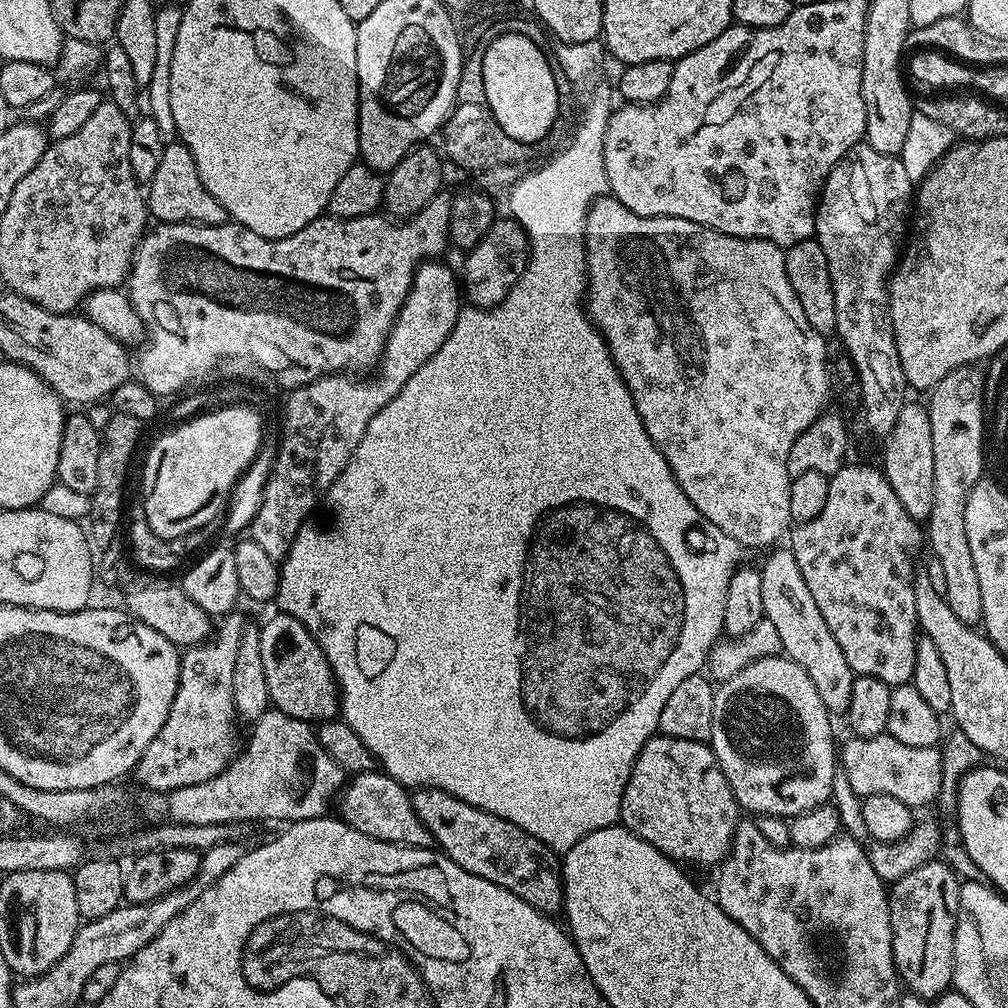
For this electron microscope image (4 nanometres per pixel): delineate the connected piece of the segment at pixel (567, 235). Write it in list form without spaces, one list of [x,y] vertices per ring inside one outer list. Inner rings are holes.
[[[594,39],[594,40],[591,40],[591,41],[590,41],[590,42],[570,42],[570,43],[569,43],[569,44],[561,44],[561,43],[557,43],[557,44],[556,44],[556,45],[555,45],[555,47],[556,47],[556,56],[555,56],[555,52],[554,52],[554,60],[555,60],[555,63],[556,63],[556,64],[557,64],[557,65],[558,65],[558,68],[559,68],[559,71],[560,71],[560,72],[561,72],[561,73],[562,73],[562,76],[563,76],[563,72],[562,72],[562,71],[564,71],[564,76],[565,76],[565,78],[566,78],[566,79],[568,79],[568,80],[569,80],[569,82],[570,82],[570,83],[572,83],[572,84],[573,84],[573,86],[574,86],[574,87],[576,87],[576,92],[577,92],[577,94],[578,94],[578,95],[580,95],[580,121],[578,121],[578,122],[577,122],[577,124],[576,124],[576,129],[574,129],[574,130],[573,130],[573,132],[572,132],[572,141],[570,141],[570,142],[569,142],[569,144],[568,144],[568,145],[566,145],[566,146],[565,146],[565,148],[564,148],[564,149],[562,149],[562,150],[561,150],[561,152],[560,152],[560,153],[558,153],[558,154],[557,154],[557,156],[552,156],[552,157],[550,157],[550,158],[549,158],[549,160],[548,160],[548,161],[546,161],[546,162],[545,162],[545,164],[544,164],[544,165],[542,165],[542,166],[541,166],[541,168],[536,168],[536,169],[534,169],[534,170],[533,170],[533,172],[528,172],[528,173],[526,173],[526,174],[525,174],[525,176],[524,176],[524,173],[523,173],[523,175],[521,175],[521,176],[520,176],[520,177],[519,177],[519,179],[517,179],[517,180],[516,180],[516,181],[515,181],[515,183],[513,183],[513,184],[512,184],[512,185],[511,185],[511,187],[509,187],[509,188],[512,188],[512,187],[513,187],[513,188],[512,188],[512,189],[510,189],[510,190],[509,190],[509,192],[508,192],[508,208],[509,208],[509,210],[510,210],[510,211],[512,211],[512,212],[509,212],[509,213],[510,213],[510,216],[511,216],[511,219],[513,219],[513,220],[516,220],[516,221],[517,221],[517,222],[519,222],[519,223],[520,223],[520,225],[521,225],[521,226],[522,226],[522,230],[523,230],[523,231],[524,231],[524,233],[526,233],[526,234],[527,234],[527,236],[528,236],[528,265],[527,265],[527,266],[525,266],[525,268],[524,268],[524,273],[523,273],[523,274],[522,274],[522,278],[518,278],[518,282],[517,282],[517,283],[516,283],[516,285],[515,285],[515,286],[513,286],[513,287],[512,287],[512,289],[511,289],[511,290],[510,290],[510,294],[509,294],[509,295],[508,295],[508,297],[507,297],[507,298],[505,298],[505,300],[503,300],[503,301],[502,301],[502,302],[498,302],[498,303],[497,303],[497,304],[496,304],[496,305],[494,305],[494,306],[493,306],[493,308],[473,308],[473,307],[471,307],[471,306],[464,306],[464,307],[461,307],[461,310],[460,310],[460,313],[459,313],[459,314],[458,314],[458,322],[454,322],[454,330],[450,330],[450,338],[446,338],[446,342],[442,342],[442,350],[438,350],[438,351],[437,351],[437,352],[436,352],[436,353],[435,353],[435,354],[433,354],[433,356],[431,356],[431,357],[430,357],[430,358],[429,358],[429,360],[428,360],[428,363],[427,363],[427,365],[426,365],[426,370],[421,370],[421,371],[418,371],[418,372],[415,372],[415,373],[414,373],[414,375],[413,375],[413,376],[412,376],[412,377],[411,377],[411,378],[410,378],[410,382],[406,382],[406,383],[405,383],[405,384],[404,384],[404,385],[403,385],[403,386],[402,386],[402,390],[398,390],[398,394],[394,394],[394,398],[393,398],[393,399],[392,399],[392,401],[390,401],[390,403],[388,403],[388,404],[387,404],[387,405],[386,405],[386,406],[382,406],[382,410],[378,410],[378,414],[374,414],[374,418],[370,418],[370,426],[366,426],[366,434],[362,434],[362,442],[358,442],[358,450],[354,450],[354,454],[353,454],[353,455],[352,455],[352,457],[351,457],[351,458],[350,458],[350,462],[346,462],[346,466],[345,466],[345,467],[344,467],[344,469],[343,469],[343,470],[342,470],[342,474],[338,474],[338,478],[334,478],[334,482],[333,482],[333,483],[332,483],[332,485],[331,485],[331,486],[329,486],[329,487],[328,487],[328,493],[326,493],[326,495],[324,495],[324,499],[323,499],[323,501],[322,501],[322,507],[321,507],[321,508],[320,508],[320,509],[319,509],[319,512],[318,512],[318,515],[317,515],[317,516],[316,516],[316,517],[315,517],[315,519],[313,519],[313,520],[312,520],[312,521],[311,521],[311,522],[309,522],[309,523],[307,523],[307,524],[304,524],[304,525],[303,525],[303,526],[301,526],[301,527],[300,527],[300,529],[299,529],[299,530],[298,530],[298,534],[297,534],[297,535],[296,535],[296,537],[295,537],[295,538],[294,538],[294,542],[293,542],[293,543],[292,543],[292,545],[291,545],[291,546],[290,546],[290,550],[289,550],[289,551],[288,551],[288,554],[287,554],[287,556],[285,556],[285,557],[284,557],[284,559],[283,559],[283,561],[282,561],[282,563],[281,563],[281,564],[280,564],[280,585],[279,585],[279,586],[278,586],[278,590],[277,590],[277,591],[276,591],[276,599],[275,599],[275,603],[276,603],[276,604],[277,604],[277,605],[279,605],[279,604],[280,604],[280,606],[278,606],[278,608],[279,608],[279,611],[280,611],[280,612],[285,612],[285,613],[286,613],[286,614],[290,614],[290,615],[291,615],[291,616],[293,616],[293,617],[294,617],[294,618],[298,618],[298,622],[302,622],[302,626],[306,626],[306,630],[310,630],[310,634],[311,634],[311,635],[312,635],[312,636],[313,636],[313,638],[314,638],[314,639],[316,639],[316,641],[317,641],[317,642],[318,642],[318,646],[322,646],[322,650],[323,650],[323,651],[324,651],[324,653],[325,653],[325,654],[326,654],[326,658],[327,658],[327,659],[328,659],[328,661],[329,661],[329,662],[330,662],[330,666],[331,666],[331,667],[332,667],[332,673],[334,673],[334,674],[335,674],[335,675],[336,675],[336,687],[337,687],[337,688],[339,688],[339,690],[340,690],[340,711],[339,711],[339,715],[340,715],[340,716],[341,716],[341,717],[342,717],[342,719],[343,719],[343,720],[345,720],[345,721],[346,721],[346,722],[347,722],[347,723],[348,723],[348,725],[349,725],[349,726],[350,726],[350,730],[354,730],[354,734],[358,734],[358,738],[362,738],[362,742],[363,742],[363,743],[364,743],[364,744],[365,744],[365,746],[367,746],[367,748],[369,748],[369,750],[371,750],[371,751],[372,751],[372,755],[373,755],[373,757],[375,757],[375,759],[376,759],[376,760],[377,760],[377,761],[378,761],[378,764],[379,764],[379,767],[380,767],[380,768],[381,768],[381,769],[383,769],[383,771],[385,771],[385,772],[387,772],[387,773],[388,773],[388,775],[389,775],[389,776],[392,776],[392,777],[394,777],[394,778],[395,778],[395,780],[397,780],[397,782],[399,782],[399,784],[402,784],[402,785],[404,785],[404,787],[405,787],[405,788],[407,788],[407,789],[409,789],[409,790],[415,790],[415,789],[417,789],[417,788],[441,788],[441,789],[442,789],[442,790],[446,790],[446,791],[447,791],[447,792],[449,792],[449,793],[450,793],[450,794],[454,794],[454,798],[462,798],[462,802],[470,802],[470,806],[474,806],[474,807],[475,807],[475,808],[481,808],[481,809],[482,809],[482,810],[486,810],[486,811],[487,811],[487,812],[489,812],[489,813],[490,813],[490,814],[494,814],[494,815],[495,815],[495,816],[497,816],[497,817],[498,817],[498,818],[502,818],[502,819],[503,819],[503,820],[509,820],[509,821],[510,821],[510,822],[514,822],[514,823],[515,823],[515,824],[517,824],[517,826],[519,826],[519,828],[525,828],[525,829],[526,829],[526,830],[527,830],[527,831],[528,831],[528,832],[529,832],[529,833],[530,833],[530,834],[534,834],[534,838],[538,838],[538,839],[539,839],[539,840],[540,840],[540,841],[542,841],[542,843],[543,843],[543,844],[545,844],[545,845],[546,845],[546,846],[550,846],[550,847],[551,847],[551,848],[552,848],[552,850],[553,850],[553,852],[555,852],[555,853],[557,853],[557,854],[563,854],[563,853],[566,853],[566,852],[569,852],[569,850],[571,850],[571,849],[572,849],[572,848],[573,848],[573,847],[574,847],[574,846],[575,846],[575,845],[576,845],[576,844],[577,844],[577,842],[578,842],[578,841],[580,841],[580,839],[582,839],[582,838],[583,838],[583,836],[585,836],[585,835],[586,835],[586,834],[590,834],[590,833],[591,833],[591,832],[593,832],[593,831],[594,831],[594,830],[602,830],[602,829],[603,829],[603,828],[611,828],[611,827],[613,827],[613,825],[615,825],[615,824],[616,824],[616,823],[617,823],[617,821],[619,821],[619,819],[620,819],[620,807],[621,807],[621,806],[622,806],[622,794],[623,794],[623,793],[624,793],[624,791],[625,791],[625,790],[626,790],[626,782],[627,782],[627,781],[628,781],[628,779],[629,779],[629,778],[630,778],[630,774],[631,774],[631,773],[632,773],[632,767],[633,767],[633,766],[634,766],[634,762],[635,762],[635,761],[636,761],[636,759],[637,759],[637,758],[638,758],[638,754],[639,754],[639,753],[640,753],[640,751],[641,751],[641,750],[642,750],[642,746],[643,746],[643,745],[644,745],[644,743],[646,743],[646,741],[648,741],[648,739],[650,739],[650,737],[652,737],[652,736],[655,736],[655,735],[657,735],[657,732],[658,732],[658,729],[659,729],[659,727],[660,727],[660,715],[661,715],[661,714],[662,714],[662,706],[666,706],[666,698],[670,698],[670,694],[674,694],[674,690],[675,690],[675,688],[676,688],[676,687],[677,687],[677,686],[678,686],[678,685],[680,685],[680,684],[681,684],[681,682],[683,682],[683,681],[684,681],[684,679],[685,679],[685,678],[690,678],[690,677],[691,677],[691,676],[692,676],[692,675],[694,675],[694,674],[696,674],[696,673],[699,673],[699,672],[700,672],[700,671],[701,671],[701,668],[702,668],[702,665],[703,665],[703,664],[704,664],[704,663],[705,663],[705,661],[707,661],[707,659],[708,659],[708,649],[709,649],[709,648],[711,648],[711,647],[712,647],[712,645],[713,645],[713,644],[715,644],[715,643],[716,643],[716,641],[717,641],[717,639],[718,639],[718,634],[720,634],[720,633],[723,633],[723,632],[724,632],[724,603],[725,603],[725,602],[726,602],[726,590],[727,590],[727,589],[728,589],[728,587],[729,587],[729,586],[730,586],[730,578],[731,578],[731,577],[732,577],[732,575],[733,575],[733,574],[734,574],[734,573],[736,573],[736,570],[737,570],[737,567],[738,567],[738,565],[739,565],[739,564],[740,564],[740,563],[741,563],[741,560],[740,560],[740,556],[739,556],[739,554],[738,554],[738,553],[736,553],[736,551],[738,551],[738,545],[737,545],[737,542],[736,542],[736,540],[735,540],[735,539],[734,539],[734,538],[730,538],[730,537],[729,537],[729,536],[727,536],[727,535],[726,535],[726,534],[722,534],[722,530],[721,530],[721,529],[720,529],[720,528],[719,528],[719,527],[718,527],[718,526],[714,526],[714,522],[710,522],[710,521],[709,521],[709,520],[708,520],[708,519],[707,519],[707,518],[705,518],[705,516],[703,516],[703,514],[701,514],[701,512],[700,512],[700,511],[698,511],[698,510],[697,510],[697,509],[696,509],[696,507],[695,507],[695,506],[694,506],[694,502],[690,502],[690,498],[686,498],[686,494],[685,494],[685,493],[684,493],[684,491],[683,491],[683,490],[682,490],[682,486],[678,486],[678,482],[677,482],[677,481],[676,481],[676,479],[675,479],[675,478],[674,478],[674,474],[673,474],[673,473],[672,473],[672,471],[671,471],[671,470],[670,470],[670,466],[669,466],[669,465],[668,465],[668,463],[667,463],[667,462],[666,462],[666,458],[662,458],[662,454],[661,454],[661,453],[660,453],[660,452],[659,452],[659,451],[658,451],[658,449],[656,449],[656,447],[655,447],[655,446],[654,446],[654,442],[653,442],[653,441],[652,441],[652,439],[651,439],[651,438],[650,438],[650,434],[646,434],[646,430],[645,430],[645,429],[644,429],[644,427],[643,427],[643,426],[642,426],[642,418],[641,418],[641,417],[640,417],[640,415],[639,415],[639,414],[638,414],[638,410],[637,410],[637,409],[636,409],[636,407],[635,407],[635,406],[634,406],[634,398],[633,398],[633,397],[632,397],[632,395],[631,395],[631,394],[630,394],[630,390],[629,390],[629,389],[628,389],[628,387],[627,387],[627,386],[626,386],[626,382],[625,382],[625,381],[624,381],[624,379],[623,379],[623,378],[621,378],[621,377],[620,377],[620,372],[619,372],[619,370],[617,370],[617,368],[616,368],[616,364],[615,364],[615,363],[614,363],[614,361],[613,361],[613,360],[612,360],[612,355],[611,355],[611,354],[610,354],[610,350],[609,350],[609,349],[608,349],[608,344],[607,344],[607,343],[606,343],[606,342],[605,342],[605,340],[604,340],[604,338],[603,338],[603,336],[601,336],[601,334],[600,334],[600,331],[599,331],[599,330],[597,330],[597,328],[596,328],[596,325],[595,325],[595,324],[593,324],[593,323],[592,323],[592,321],[591,321],[591,320],[589,320],[589,319],[588,319],[588,313],[587,313],[587,311],[586,311],[586,308],[585,308],[585,305],[584,305],[584,303],[585,303],[585,300],[586,300],[586,285],[587,285],[587,283],[588,283],[588,259],[587,259],[587,258],[586,258],[586,254],[585,254],[585,253],[584,253],[584,227],[585,227],[585,226],[586,226],[586,218],[587,218],[587,217],[588,217],[588,207],[589,207],[589,206],[590,206],[590,205],[592,205],[592,204],[593,204],[593,202],[595,202],[595,201],[596,201],[596,200],[597,200],[597,199],[598,199],[598,198],[599,198],[599,196],[602,196],[602,195],[605,195],[605,193],[607,193],[607,192],[608,192],[608,179],[607,179],[607,178],[606,178],[606,162],[605,162],[605,161],[604,161],[604,155],[603,155],[603,154],[602,154],[602,146],[603,146],[603,145],[604,145],[604,142],[605,142],[605,136],[606,136],[606,126],[607,126],[607,125],[608,125],[608,123],[609,123],[609,122],[610,122],[610,118],[611,118],[611,117],[612,117],[612,114],[613,114],[613,111],[614,111],[614,103],[613,103],[613,104],[612,104],[612,96],[613,96],[613,100],[614,100],[614,92],[613,92],[613,89],[612,89],[612,92],[611,92],[611,90],[610,90],[610,89],[608,89],[608,80],[607,80],[607,78],[606,78],[606,77],[604,77],[604,68],[603,68],[603,64],[604,64],[604,60],[605,60],[605,61],[606,61],[606,49],[605,49],[605,47],[604,47],[604,45],[603,45],[603,43],[601,43],[601,41],[600,41],[600,40],[599,40],[599,39]]]

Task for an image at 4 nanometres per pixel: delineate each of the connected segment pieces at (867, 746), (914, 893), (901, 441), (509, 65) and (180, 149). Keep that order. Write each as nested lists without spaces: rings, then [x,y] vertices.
[[[890,735],[862,738],[852,736],[843,741],[838,752],[839,767],[850,781],[854,794],[862,798],[870,794],[891,794],[898,802],[906,802],[913,810],[924,808],[937,799],[942,786],[943,754],[939,747],[902,746]]]
[[[937,858],[931,860],[928,864],[918,866],[918,870],[910,870],[910,874],[906,874],[906,878],[895,881],[891,885],[888,893],[888,909],[890,910],[890,930],[892,931],[892,953],[894,954],[894,962],[896,963],[896,975],[903,987],[907,991],[912,992],[915,996],[921,996],[926,1001],[935,1001],[936,997],[941,996],[943,992],[949,991],[952,984],[952,968],[956,965],[954,958],[954,934],[956,933],[956,922],[958,919],[957,908],[960,898],[961,877],[956,877],[956,872],[948,864],[943,864],[943,859]]]
[[[905,402],[902,410],[898,410],[898,418],[894,422],[894,430],[883,441],[884,464],[882,471],[884,477],[890,482],[898,500],[902,502],[906,512],[916,521],[927,521],[930,509],[934,507],[934,434],[930,430],[930,414],[923,403],[912,404]]]
[[[519,30],[501,32],[491,39],[489,44],[483,45],[482,82],[486,86],[486,102],[490,102],[498,126],[502,126],[510,138],[523,144],[539,145],[539,140],[546,139],[548,131],[555,126],[556,115],[560,112],[560,88],[556,85],[553,61],[549,53],[547,56]]]
[[[179,142],[165,143],[158,168],[146,184],[146,199],[151,219],[161,224],[227,224],[230,220],[226,206],[202,186],[194,154]]]

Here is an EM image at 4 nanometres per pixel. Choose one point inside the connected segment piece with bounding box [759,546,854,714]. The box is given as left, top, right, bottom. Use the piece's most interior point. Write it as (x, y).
(788, 605)

